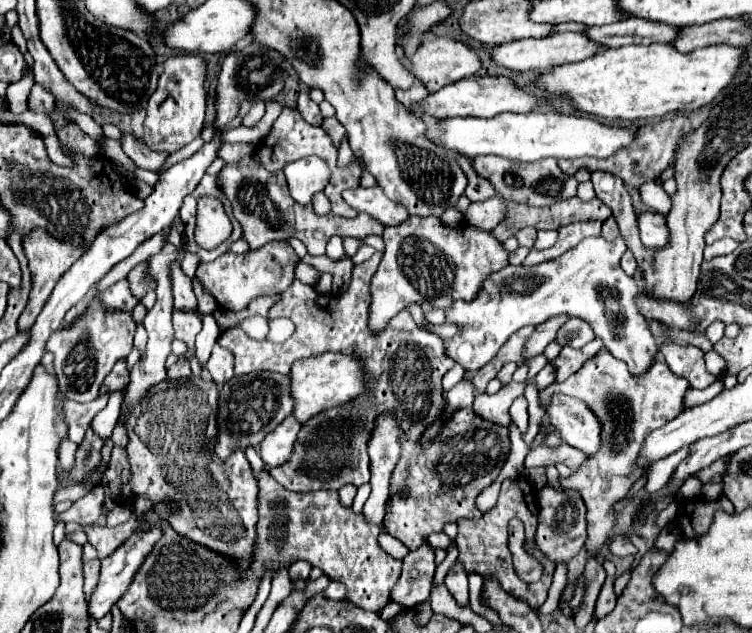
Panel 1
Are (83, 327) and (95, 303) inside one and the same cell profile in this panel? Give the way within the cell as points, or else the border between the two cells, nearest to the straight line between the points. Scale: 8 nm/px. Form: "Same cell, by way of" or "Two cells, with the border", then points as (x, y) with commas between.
Same cell, by way of (89, 315)

